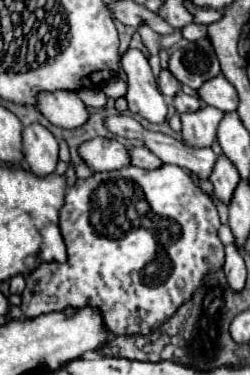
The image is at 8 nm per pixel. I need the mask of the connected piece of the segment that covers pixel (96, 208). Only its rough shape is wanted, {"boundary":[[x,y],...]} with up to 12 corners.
{"boundary":[[123,167],[67,191],[67,263],[25,317],[99,307],[149,333],[225,263],[189,171]]}

